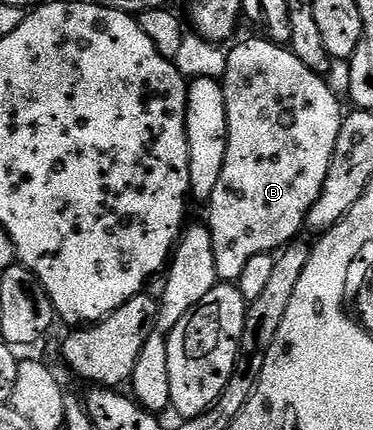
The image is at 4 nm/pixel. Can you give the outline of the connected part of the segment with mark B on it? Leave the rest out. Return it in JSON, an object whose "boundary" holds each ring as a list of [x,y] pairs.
{"boundary":[[[264,38],[256,39],[245,40],[242,44],[234,43],[232,45],[234,48],[228,49],[227,70],[223,77],[225,101],[227,102],[227,130],[229,131],[227,154],[223,162],[223,174],[219,174],[219,182],[215,185],[211,198],[207,201],[207,208],[209,208],[207,227],[211,234],[211,242],[215,246],[215,270],[217,271],[218,281],[221,282],[240,281],[243,266],[247,266],[247,262],[251,262],[251,258],[255,258],[264,252],[276,253],[300,237],[297,235],[300,234],[301,228],[306,227],[307,214],[315,206],[315,202],[323,190],[323,184],[327,182],[327,170],[331,166],[331,158],[335,154],[335,142],[339,138],[343,119],[342,101],[329,89],[324,75],[312,72],[310,68],[303,66],[303,62],[299,62],[299,58],[295,58],[295,54],[288,47],[272,44]]]}

